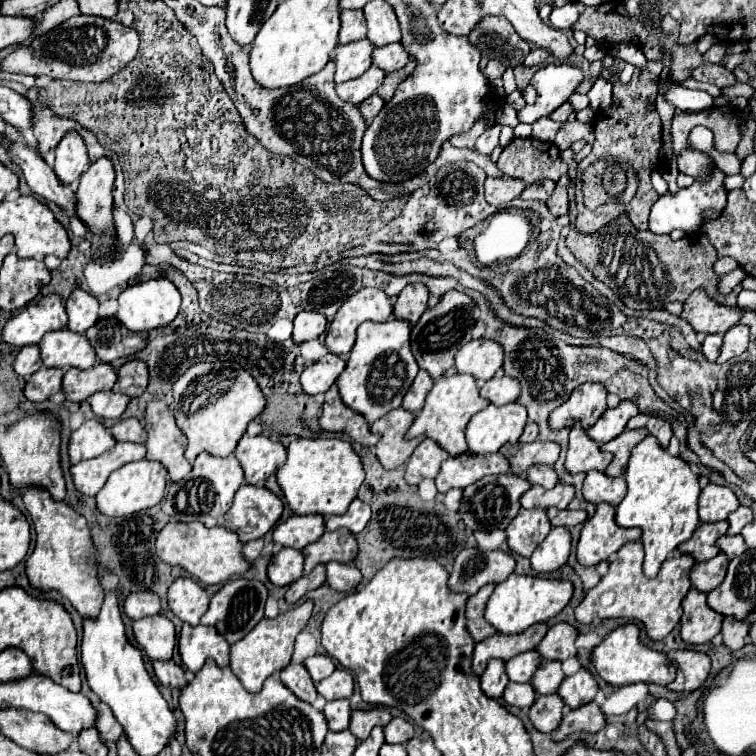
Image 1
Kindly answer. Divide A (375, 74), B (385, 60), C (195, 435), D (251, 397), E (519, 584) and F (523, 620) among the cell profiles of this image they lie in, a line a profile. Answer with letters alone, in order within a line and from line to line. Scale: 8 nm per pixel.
A
B
C D
E F

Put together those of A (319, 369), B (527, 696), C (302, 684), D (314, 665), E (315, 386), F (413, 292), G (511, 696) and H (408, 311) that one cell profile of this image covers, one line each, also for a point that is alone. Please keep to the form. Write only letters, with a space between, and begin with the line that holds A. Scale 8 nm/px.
A E
B G
C
D
F H

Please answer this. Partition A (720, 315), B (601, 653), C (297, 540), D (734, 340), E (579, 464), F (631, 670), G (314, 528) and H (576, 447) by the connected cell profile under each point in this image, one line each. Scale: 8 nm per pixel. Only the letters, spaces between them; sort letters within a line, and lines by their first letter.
A
B F
C G
D
E H

